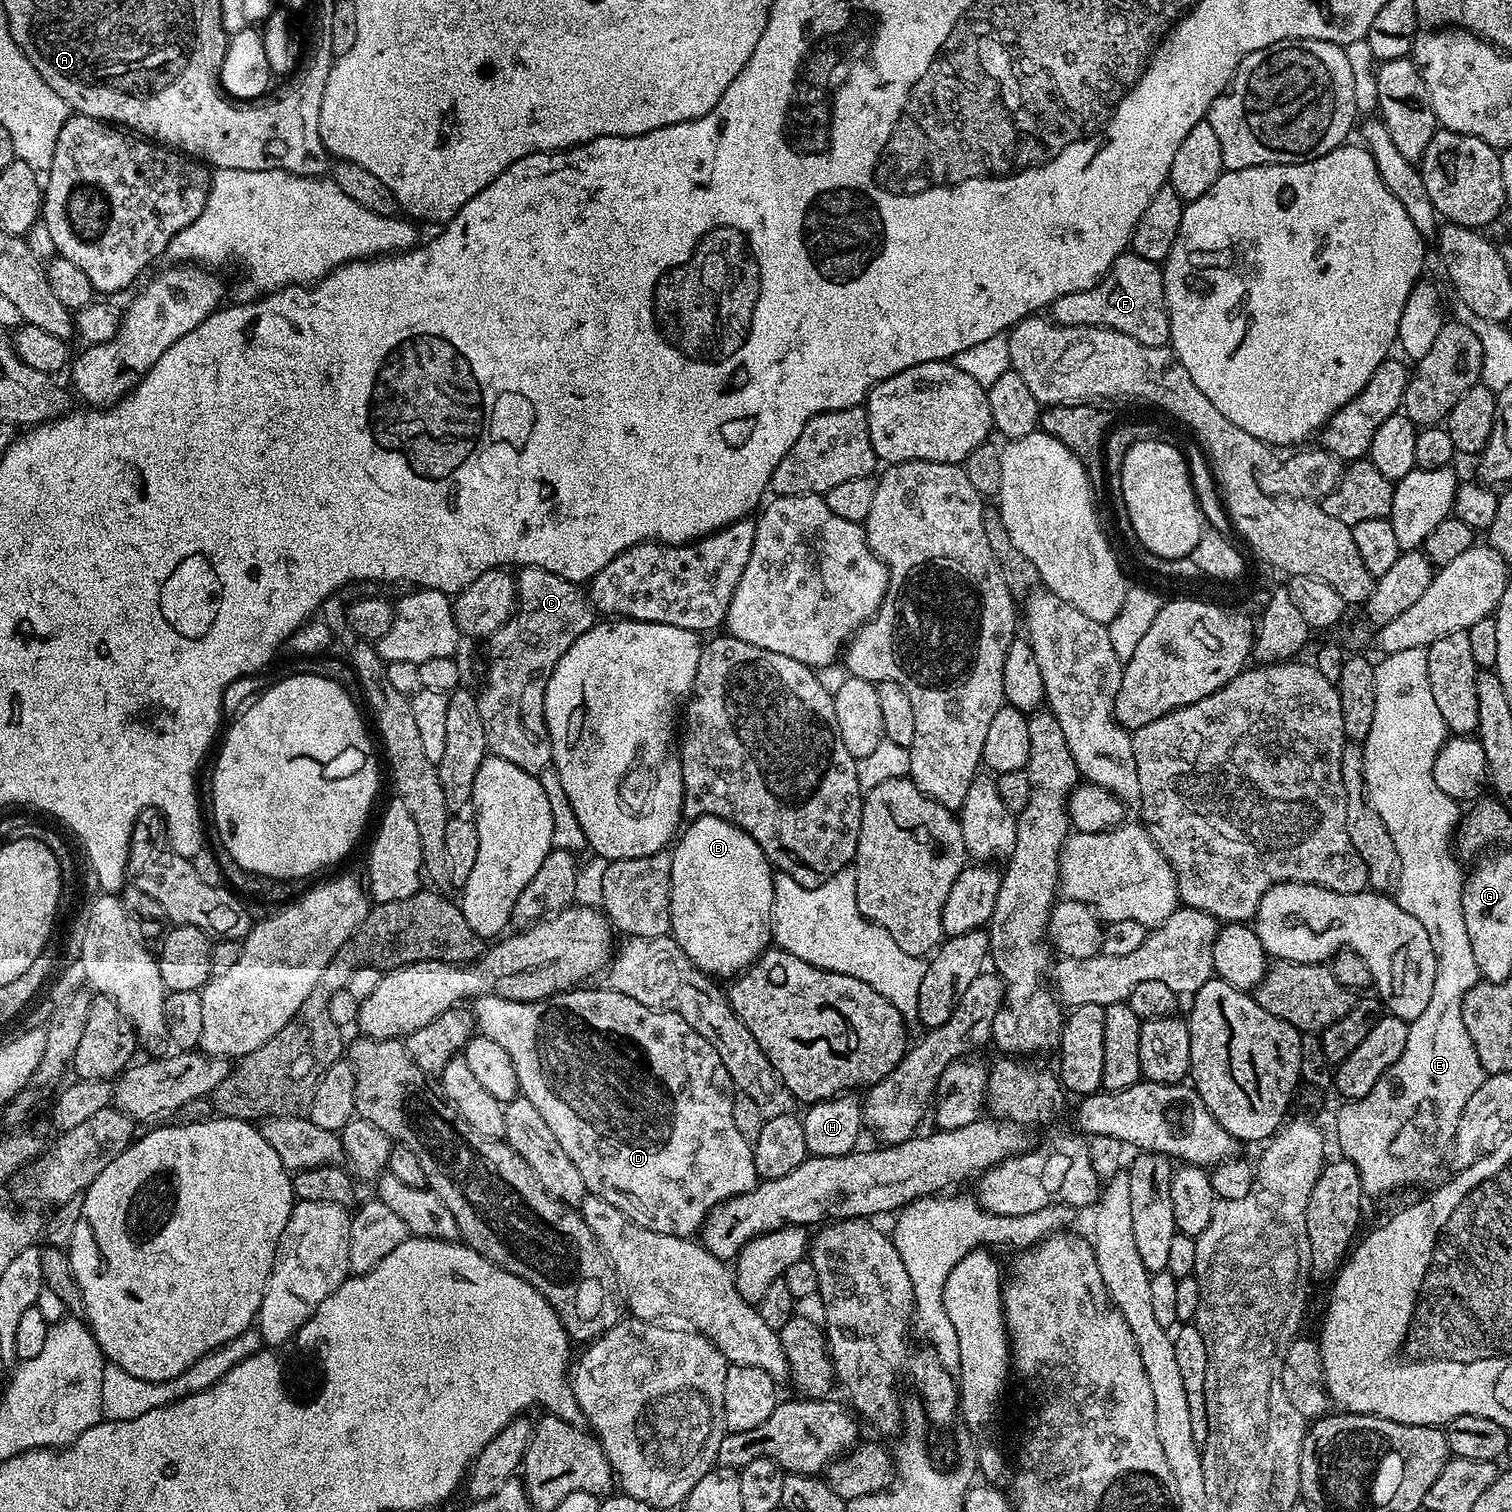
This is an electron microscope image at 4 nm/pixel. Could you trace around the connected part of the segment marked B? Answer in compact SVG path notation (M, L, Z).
M699 816L687 826L671 849L670 935L709 977L735 978L773 943L774 869L754 838L722 818Z

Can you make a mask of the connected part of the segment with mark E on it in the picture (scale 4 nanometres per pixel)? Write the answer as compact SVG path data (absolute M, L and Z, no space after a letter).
M1423 648L1398 650L1387 653L1384 661L1375 665L1377 697L1374 722L1369 736L1362 741L1364 751L1364 776L1367 798L1386 824L1397 851L1398 886L1400 893L1394 899L1430 934L1430 946L1434 946L1436 977L1430 1003L1418 1018L1408 1025L1406 1050L1374 1082L1374 1090L1360 1100L1341 1103L1336 1116L1336 1140L1340 1143L1339 1155L1354 1162L1360 1180L1368 1176L1380 1176L1380 1180L1368 1180L1365 1193L1376 1184L1388 1184L1384 1176L1392 1172L1388 1164L1388 1148L1392 1148L1392 1136L1400 1128L1400 1120L1412 1116L1412 1088L1424 1088L1428 1104L1436 1108L1442 1119L1453 1109L1462 1106L1482 1086L1486 1073L1470 1034L1466 1034L1466 1022L1462 1022L1462 1002L1475 984L1481 983L1478 962L1474 962L1474 946L1470 946L1470 934L1466 934L1466 918L1462 918L1462 890L1466 879L1465 869L1453 852L1454 833L1462 817L1462 808L1451 800L1434 782L1434 762L1446 739L1442 714L1434 703L1430 690L1430 678L1426 670L1427 651Z

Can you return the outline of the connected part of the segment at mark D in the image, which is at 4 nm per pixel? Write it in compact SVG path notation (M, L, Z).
M577 986L569 992L558 992L555 996L548 996L542 1000L514 1000L510 1001L501 996L477 996L475 999L474 1008L474 1024L478 1029L479 1035L487 1036L490 1042L498 1042L498 1046L502 1046L502 1050L506 1050L506 1054L510 1054L510 1058L514 1062L514 1070L518 1074L518 1082L520 1083L520 1092L530 1102L534 1102L534 1110L538 1110L538 1114L542 1114L542 1118L546 1122L546 1126L550 1126L550 1130L554 1130L554 1138L558 1138L558 1143L561 1144L562 1150L566 1150L566 1158L570 1158L570 1162L574 1162L574 1166L578 1166L578 1174L582 1174L582 1178L586 1182L588 1192L591 1195L602 1198L606 1202L610 1202L610 1206L618 1206L618 1210L622 1210L622 1214L626 1214L638 1226L642 1226L646 1230L654 1230L658 1234L670 1234L671 1236L682 1236L692 1238L699 1233L701 1226L704 1225L704 1219L712 1213L712 1209L718 1204L722 1204L735 1196L746 1194L754 1184L754 1173L752 1170L752 1150L744 1143L742 1134L738 1134L734 1130L734 1118L730 1118L730 1081L728 1071L720 1067L720 1059L718 1054L712 1050L709 1044L705 1044L703 1038L696 1035L693 1028L688 1027L685 1020L681 1020L678 1014L673 1012L658 1012L650 1010L641 1004L633 1004L628 996L619 994L610 994L607 987L588 988L592 986Z

